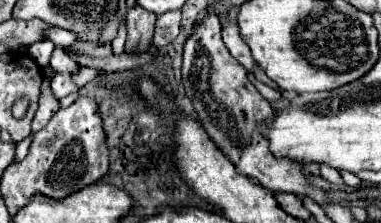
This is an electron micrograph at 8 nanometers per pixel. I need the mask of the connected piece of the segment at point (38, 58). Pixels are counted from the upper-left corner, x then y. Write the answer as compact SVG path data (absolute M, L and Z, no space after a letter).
M38 41L38 43L34 43L32 47L28 47L30 57L32 57L42 69L48 67L52 51L54 51L54 43L52 43L52 41Z

